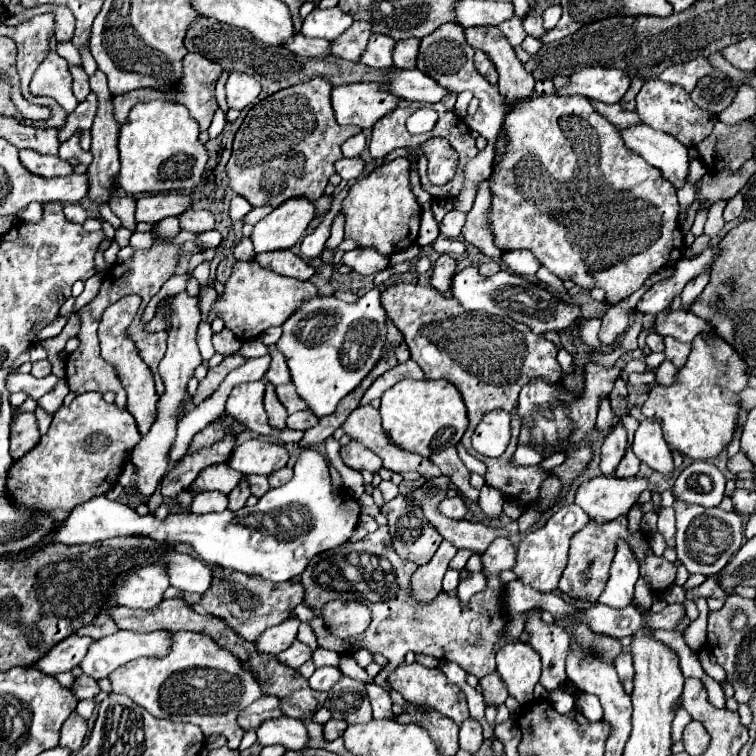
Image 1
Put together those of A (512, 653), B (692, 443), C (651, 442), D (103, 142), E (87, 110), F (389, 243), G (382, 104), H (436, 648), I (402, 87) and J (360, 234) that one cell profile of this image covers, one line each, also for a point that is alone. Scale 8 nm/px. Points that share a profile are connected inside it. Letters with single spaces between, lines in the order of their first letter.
A
B
C
D
E
F J
G
H
I

